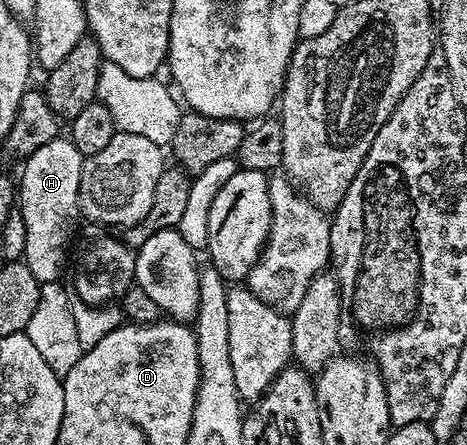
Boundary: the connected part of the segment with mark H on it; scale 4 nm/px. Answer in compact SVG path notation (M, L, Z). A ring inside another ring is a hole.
M64 136L50 140L50 144L42 144L42 148L23 159L20 182L18 178L18 209L22 220L26 220L26 248L22 260L40 283L59 282L65 277L76 221L82 218L80 181L84 160L84 155Z

